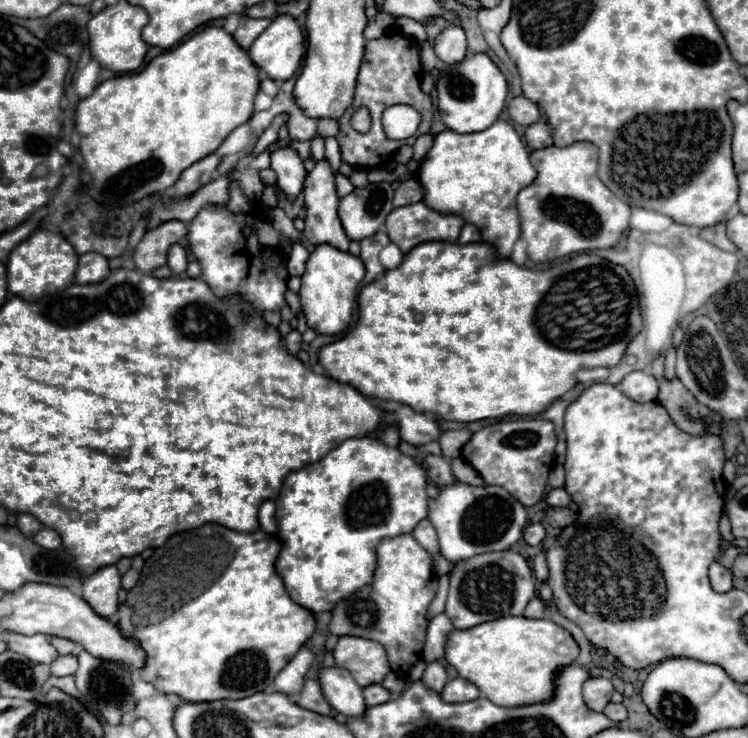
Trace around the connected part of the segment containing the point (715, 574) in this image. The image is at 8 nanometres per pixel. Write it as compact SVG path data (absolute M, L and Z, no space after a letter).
M712 562L710 582L716 592L730 592L732 590L732 572L728 568L724 568L720 562Z

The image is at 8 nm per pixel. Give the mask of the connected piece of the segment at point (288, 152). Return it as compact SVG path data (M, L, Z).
M286 146L272 154L270 168L276 172L276 188L278 192L288 200L294 202L298 194L304 188L304 180L308 178L308 172L304 168L304 162L298 154L298 150Z

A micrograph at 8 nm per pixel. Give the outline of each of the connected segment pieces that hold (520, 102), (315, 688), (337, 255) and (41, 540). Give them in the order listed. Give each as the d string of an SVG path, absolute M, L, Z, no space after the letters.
M516 96L510 104L508 104L508 112L512 116L512 120L516 124L522 124L522 126L530 126L532 122L538 122L540 120L540 110L538 106L528 100L526 96Z
M306 680L298 704L300 704L302 708L312 710L312 712L322 714L322 716L330 716L330 710L332 710L332 706L330 706L328 700L324 698L322 688L320 688L320 684L318 684L316 680Z
M318 244L306 262L306 272L302 274L300 302L310 328L316 328L322 334L340 334L352 320L352 308L358 294L358 286L366 274L364 262L350 254L342 252L330 244Z
M42 528L40 532L36 532L34 542L40 544L40 546L44 546L46 550L56 550L56 548L62 546L60 534L56 530L52 530L52 528Z

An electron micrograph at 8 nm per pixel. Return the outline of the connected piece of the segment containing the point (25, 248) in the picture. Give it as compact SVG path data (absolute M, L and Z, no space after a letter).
M36 228L8 256L8 290L20 298L40 298L44 294L54 294L56 290L64 290L74 282L76 266L78 254L62 234L50 232L46 228Z

